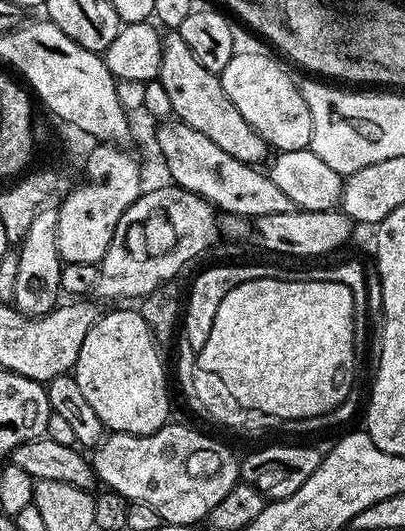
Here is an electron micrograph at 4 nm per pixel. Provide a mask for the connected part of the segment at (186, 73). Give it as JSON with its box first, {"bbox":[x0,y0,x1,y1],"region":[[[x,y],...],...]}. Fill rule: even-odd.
{"bbox":[158,29,268,165],"region":[[[170,29],[162,36],[162,56],[160,57],[160,73],[158,78],[160,85],[168,93],[172,100],[174,115],[181,122],[192,125],[199,133],[204,133],[215,145],[220,145],[224,153],[236,157],[236,161],[244,161],[255,165],[267,162],[268,148],[266,142],[244,121],[244,117],[237,111],[236,105],[228,101],[228,93],[224,93],[222,80],[213,75],[192,53],[188,45],[184,45],[184,37],[178,35],[177,30]],[[267,154],[267,155],[266,155]]]}

